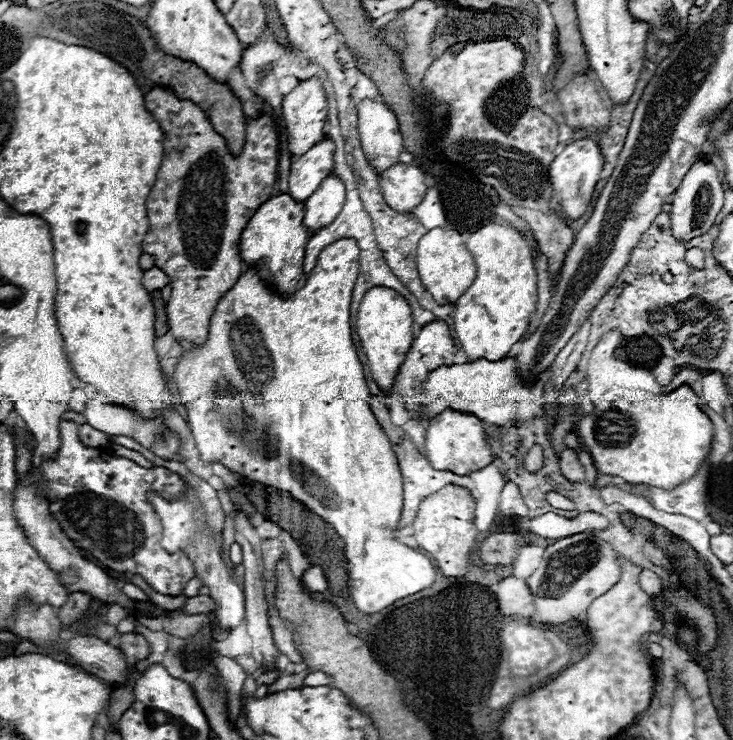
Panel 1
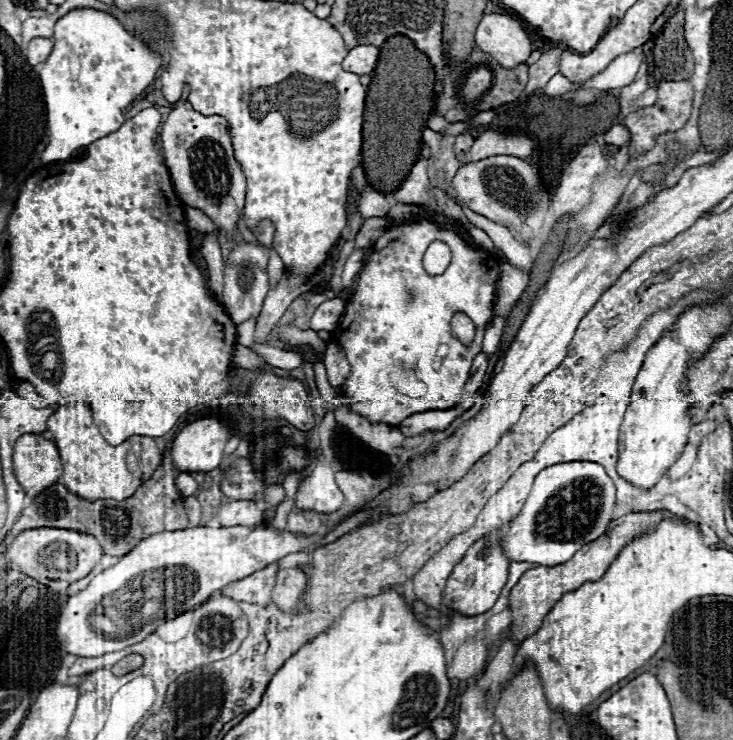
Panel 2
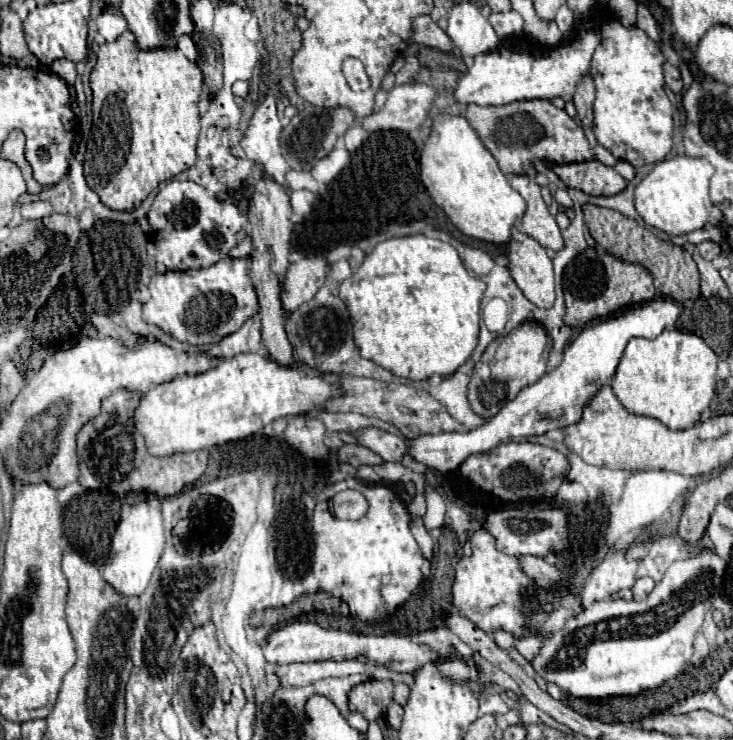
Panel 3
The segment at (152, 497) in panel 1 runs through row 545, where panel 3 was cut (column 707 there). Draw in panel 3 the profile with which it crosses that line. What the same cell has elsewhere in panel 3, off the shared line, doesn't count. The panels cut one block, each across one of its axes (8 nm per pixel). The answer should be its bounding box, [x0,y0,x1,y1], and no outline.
[634,154,714,234]

